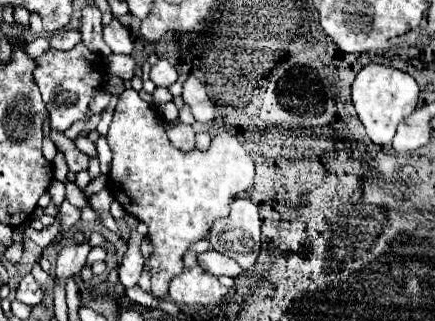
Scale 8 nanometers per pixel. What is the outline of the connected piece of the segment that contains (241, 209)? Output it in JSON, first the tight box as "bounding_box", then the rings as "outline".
{"bounding_box":[211,198,261,270],"outline":[[[247,198],[231,202],[231,214],[219,218],[211,228],[213,250],[231,256],[245,270],[253,268],[261,250],[261,218],[257,206]]]}

